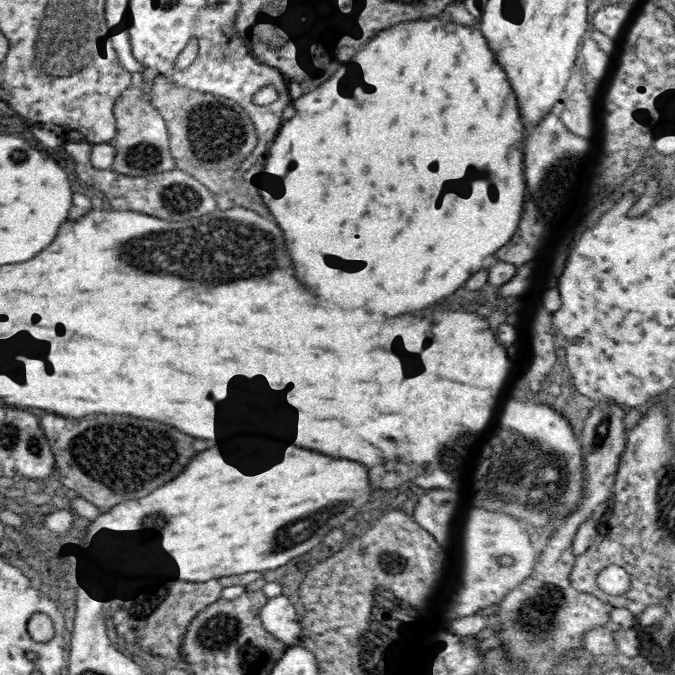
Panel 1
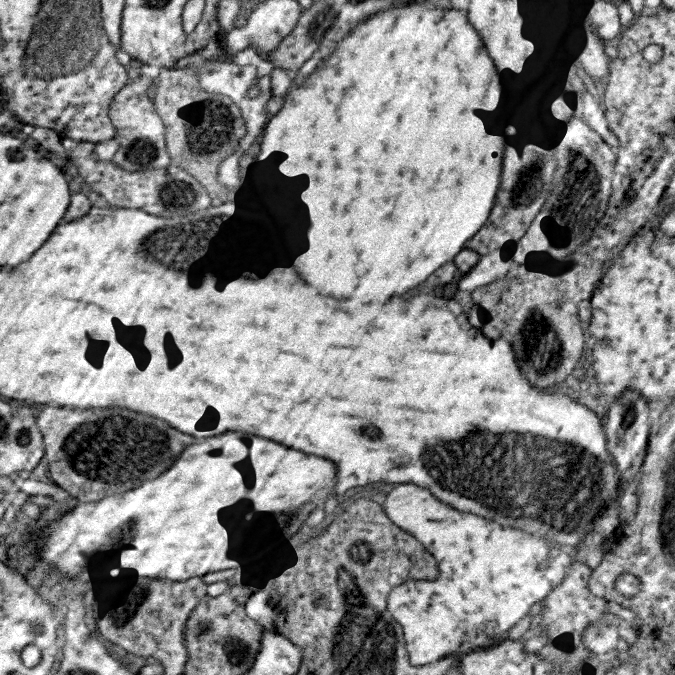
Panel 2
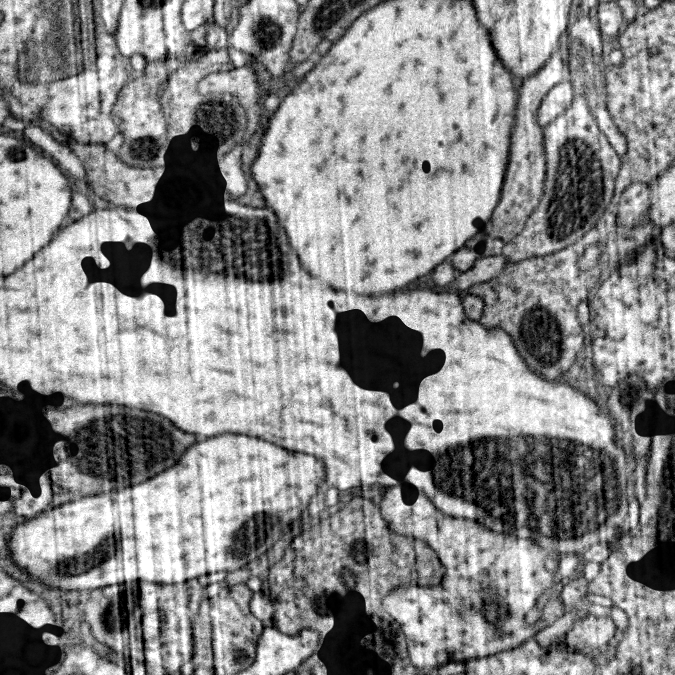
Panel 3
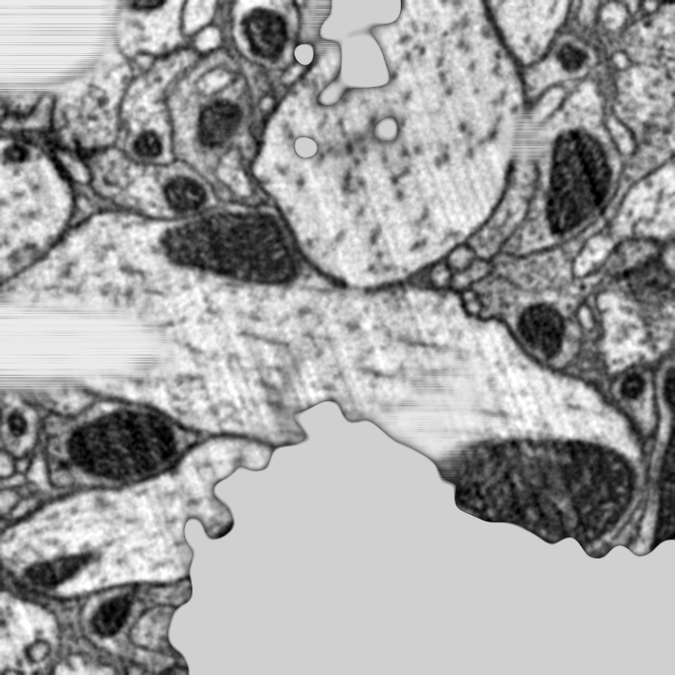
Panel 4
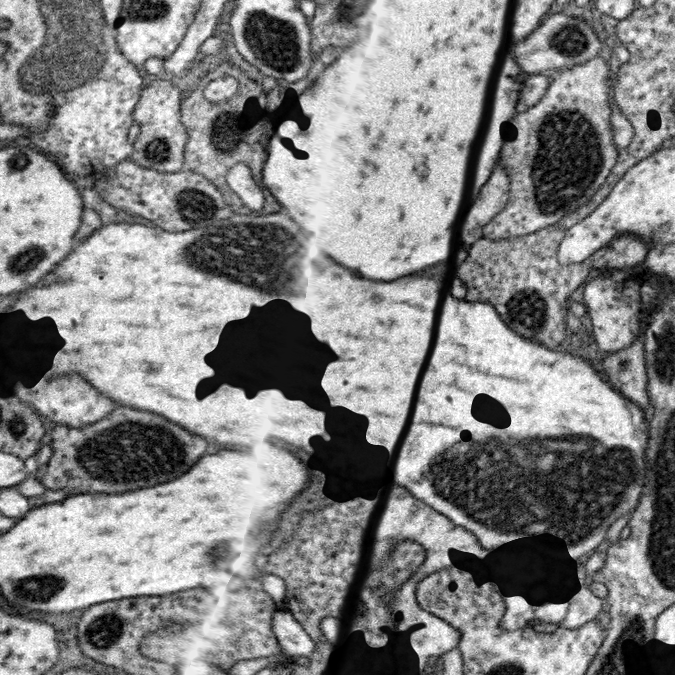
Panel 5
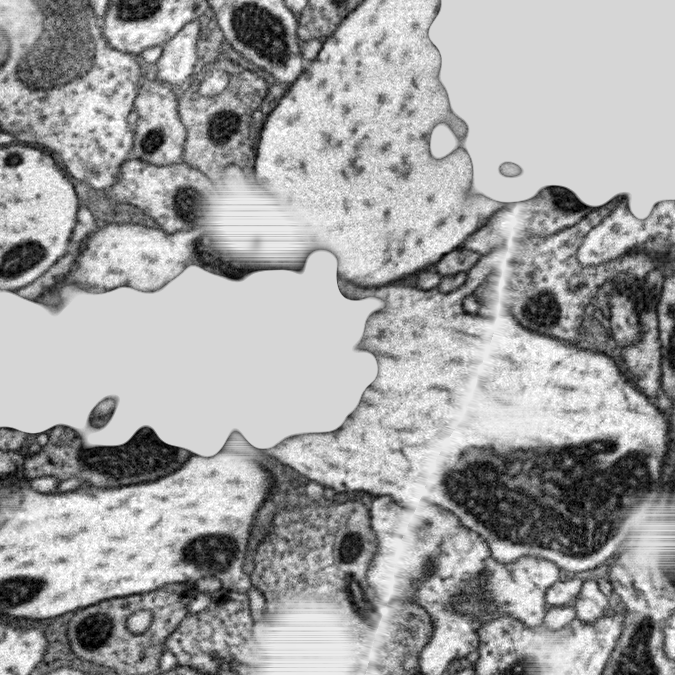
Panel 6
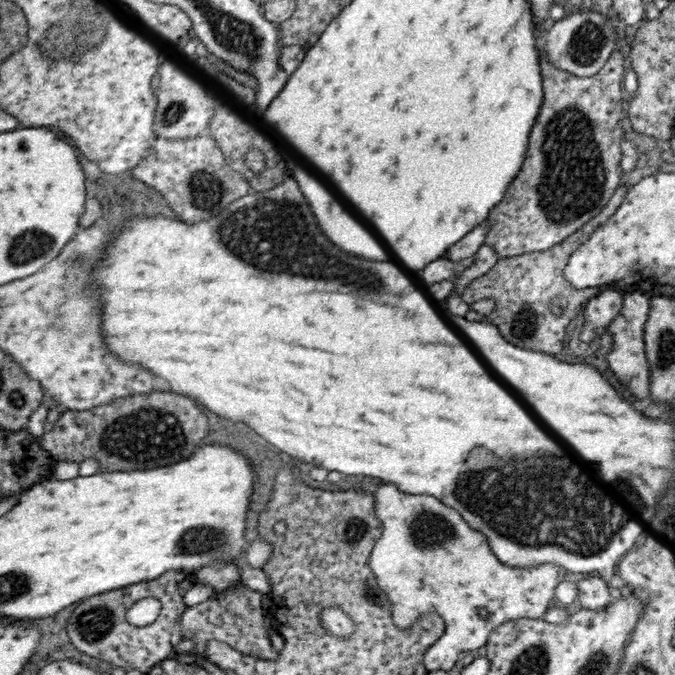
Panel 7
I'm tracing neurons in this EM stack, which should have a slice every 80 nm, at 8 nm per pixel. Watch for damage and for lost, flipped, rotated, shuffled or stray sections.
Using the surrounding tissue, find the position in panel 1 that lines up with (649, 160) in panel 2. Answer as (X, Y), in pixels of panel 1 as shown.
(620, 151)

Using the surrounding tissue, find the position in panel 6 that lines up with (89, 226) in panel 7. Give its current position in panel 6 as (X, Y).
(81, 239)

